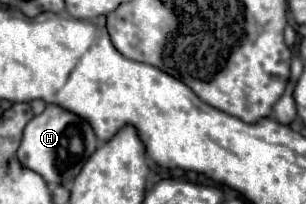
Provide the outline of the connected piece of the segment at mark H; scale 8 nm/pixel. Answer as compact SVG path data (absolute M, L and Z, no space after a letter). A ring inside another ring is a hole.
M46 105L44 113L36 115L24 129L22 143L18 147L18 159L24 167L40 173L48 185L62 183L64 187L72 187L80 167L88 161L92 151L98 147L98 137L90 123L76 113L62 109L60 105Z

